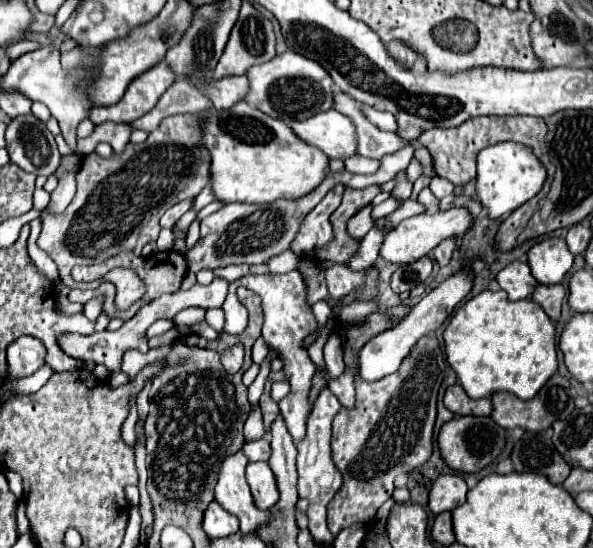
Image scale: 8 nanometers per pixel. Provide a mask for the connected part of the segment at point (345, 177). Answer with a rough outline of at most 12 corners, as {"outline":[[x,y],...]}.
{"outline":[[413,145],[373,175],[329,173],[299,201],[227,203],[201,221],[187,269],[261,265],[339,183],[365,189],[407,169]]}

